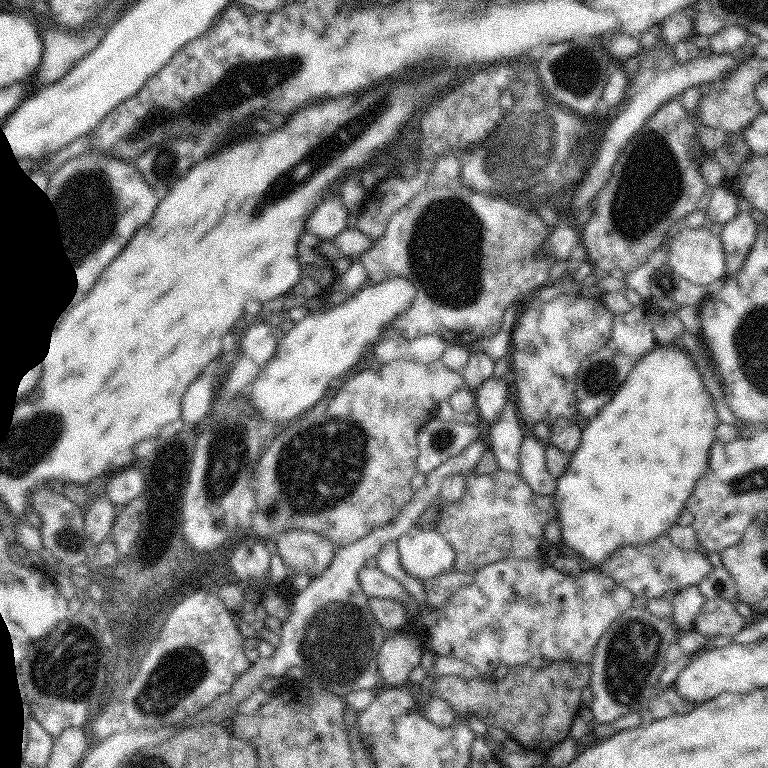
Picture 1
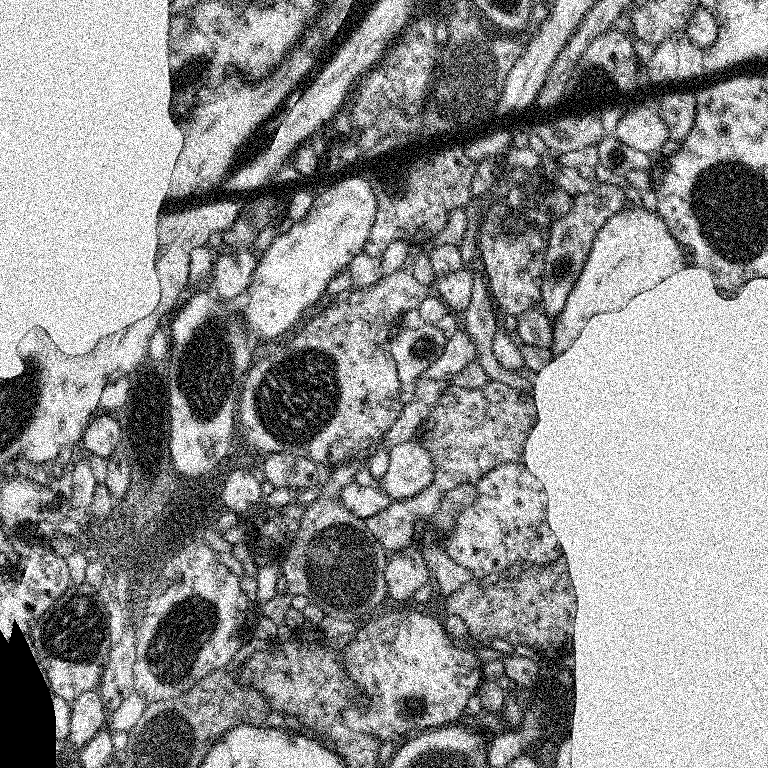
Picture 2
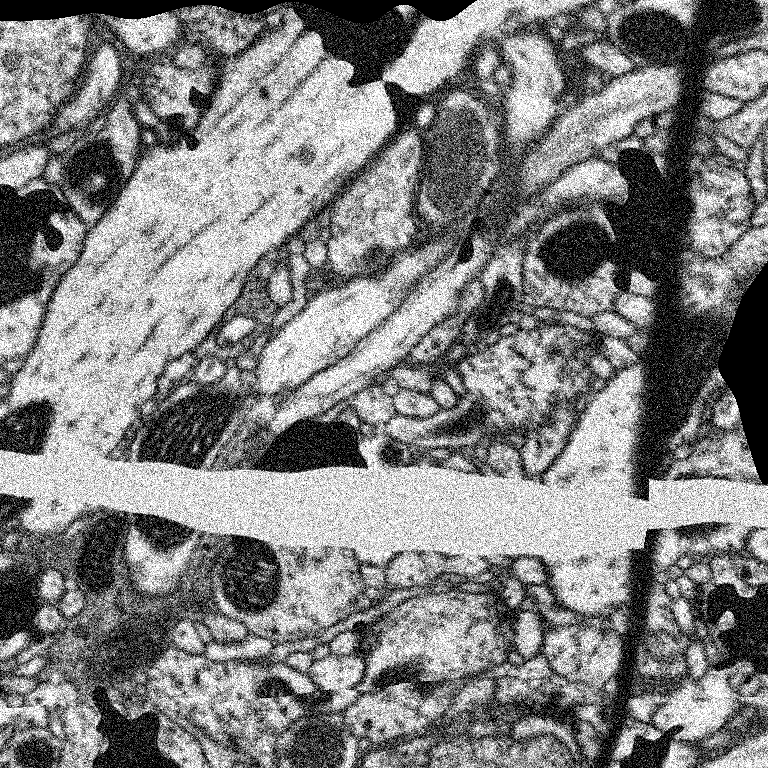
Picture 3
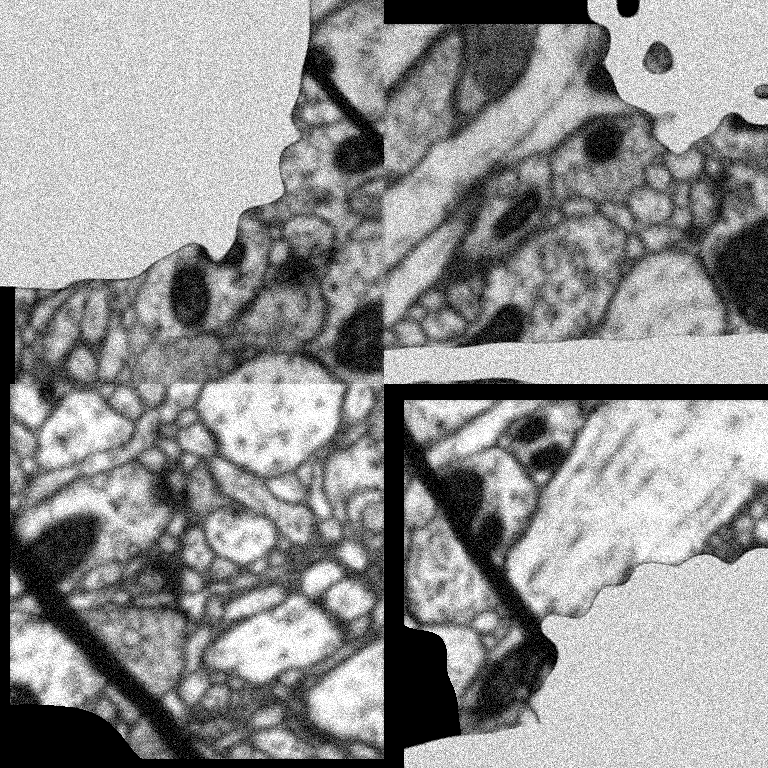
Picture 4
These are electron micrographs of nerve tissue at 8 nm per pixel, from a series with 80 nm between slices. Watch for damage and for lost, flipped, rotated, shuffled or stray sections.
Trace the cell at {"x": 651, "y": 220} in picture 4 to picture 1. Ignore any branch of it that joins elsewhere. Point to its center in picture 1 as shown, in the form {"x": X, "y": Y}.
{"x": 695, "y": 255}

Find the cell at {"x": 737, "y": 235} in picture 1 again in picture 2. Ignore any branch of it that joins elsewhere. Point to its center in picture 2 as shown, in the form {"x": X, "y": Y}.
{"x": 678, "y": 105}

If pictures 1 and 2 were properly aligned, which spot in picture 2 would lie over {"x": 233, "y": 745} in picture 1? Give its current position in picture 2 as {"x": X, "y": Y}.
{"x": 251, "y": 686}

